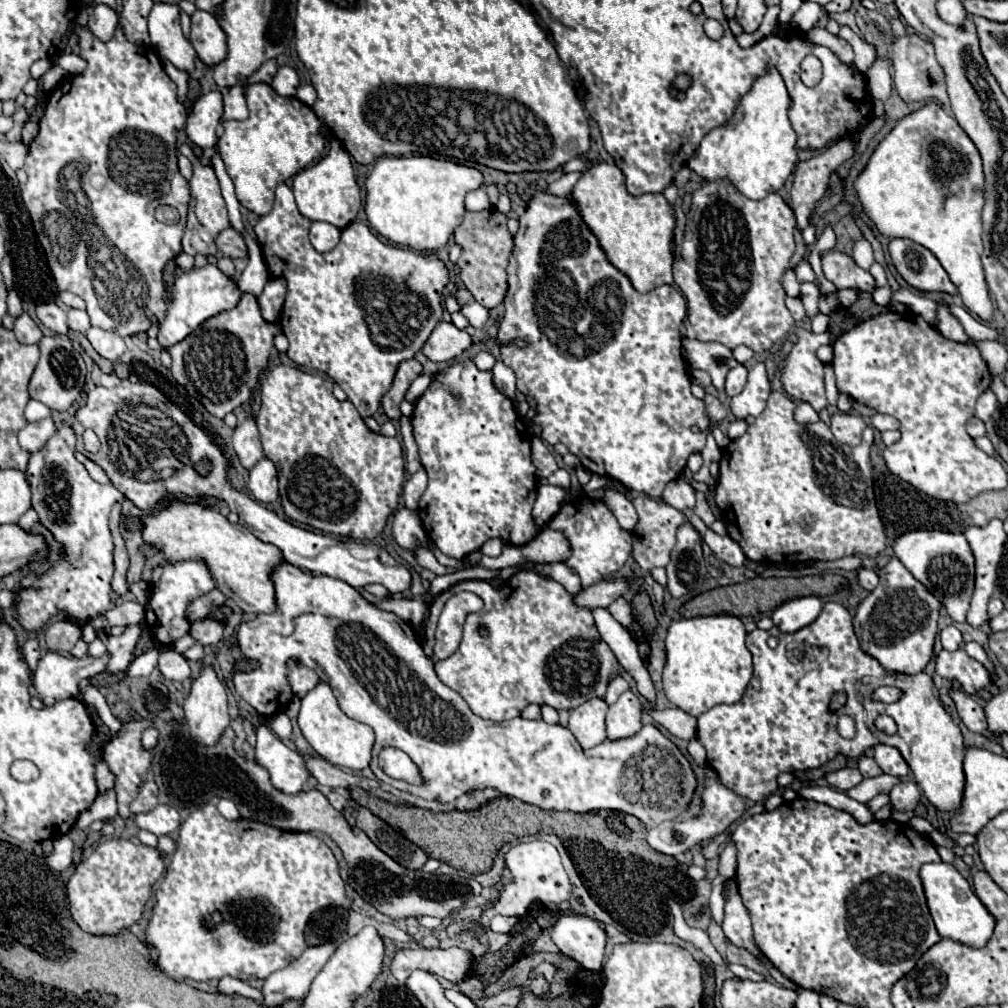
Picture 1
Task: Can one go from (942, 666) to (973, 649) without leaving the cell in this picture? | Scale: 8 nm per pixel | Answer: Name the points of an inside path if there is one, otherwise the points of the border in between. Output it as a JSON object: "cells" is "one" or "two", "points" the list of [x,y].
{"cells":"two","points":[[964,647],[969,657],[979,661],[979,663],[983,663],[994,675]]}

